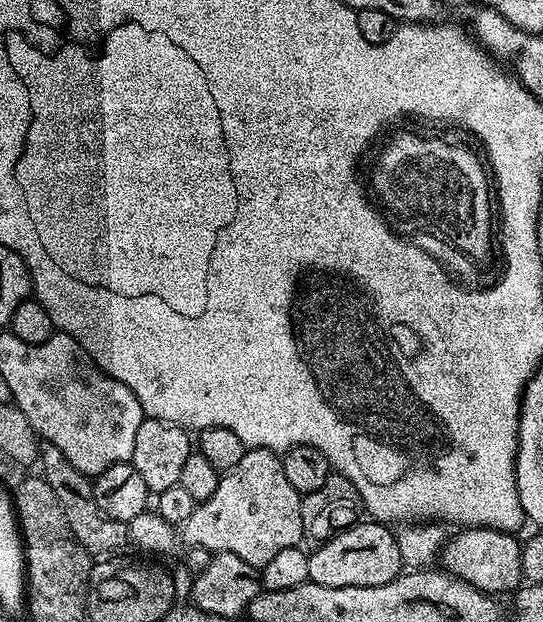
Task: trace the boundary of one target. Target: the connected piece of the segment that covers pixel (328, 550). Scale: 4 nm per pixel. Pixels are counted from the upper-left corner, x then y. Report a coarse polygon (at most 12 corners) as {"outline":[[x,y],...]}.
{"outline":[[355,523],[312,550],[317,585],[385,585],[405,567],[396,532]]}

